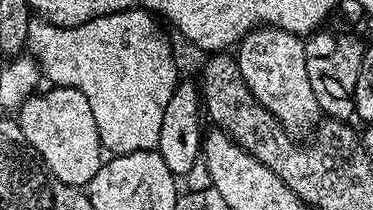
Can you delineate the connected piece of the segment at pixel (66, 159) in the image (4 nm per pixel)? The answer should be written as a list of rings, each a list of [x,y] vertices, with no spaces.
[[[54,87],[49,91],[35,93],[29,97],[18,108],[19,127],[24,139],[41,155],[45,161],[44,166],[48,172],[52,173],[67,185],[86,186],[91,177],[98,172],[103,162],[103,148],[98,137],[98,130],[95,127],[95,117],[88,104],[87,97],[83,96],[74,87]]]

